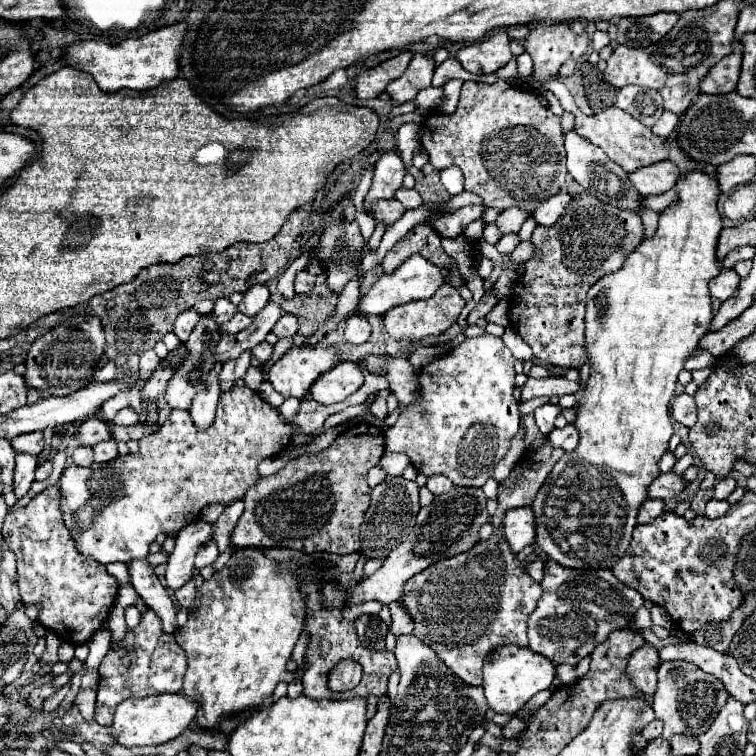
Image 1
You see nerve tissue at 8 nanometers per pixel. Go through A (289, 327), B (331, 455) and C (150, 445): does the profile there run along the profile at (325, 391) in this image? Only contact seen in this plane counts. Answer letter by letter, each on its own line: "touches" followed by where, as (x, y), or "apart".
A: apart
B: apart
C: touches (317, 402)

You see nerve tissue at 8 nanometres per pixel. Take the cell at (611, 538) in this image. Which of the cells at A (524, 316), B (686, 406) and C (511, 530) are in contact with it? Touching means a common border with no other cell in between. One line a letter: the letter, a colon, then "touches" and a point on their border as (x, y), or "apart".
A: touches (591, 286)
B: touches (670, 408)
C: touches (534, 524)

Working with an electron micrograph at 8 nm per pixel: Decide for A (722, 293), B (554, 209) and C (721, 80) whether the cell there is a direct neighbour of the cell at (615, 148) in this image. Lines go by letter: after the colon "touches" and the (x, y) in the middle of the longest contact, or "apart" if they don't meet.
A: apart
B: apart
C: apart

